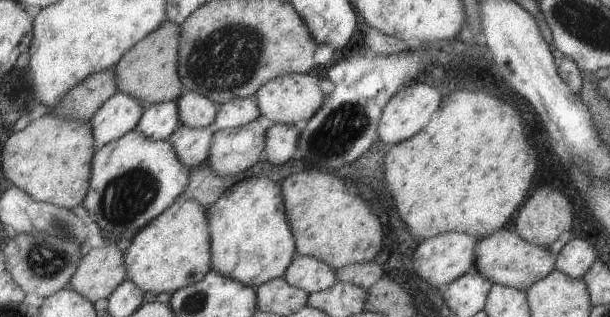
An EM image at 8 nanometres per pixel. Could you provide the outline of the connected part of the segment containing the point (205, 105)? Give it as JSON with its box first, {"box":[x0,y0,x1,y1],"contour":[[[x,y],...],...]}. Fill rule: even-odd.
{"box":[175,91,219,129],"contour":[[[183,91],[183,95],[175,103],[179,109],[181,125],[191,129],[209,127],[219,111],[219,105],[215,105],[215,101],[195,91]]]}

